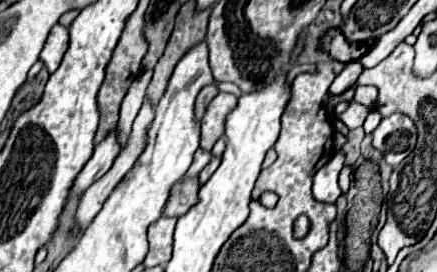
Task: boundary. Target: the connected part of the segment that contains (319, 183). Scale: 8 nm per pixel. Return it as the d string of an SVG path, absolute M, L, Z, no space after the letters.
M336 151L332 155L332 159L329 159L328 163L324 167L320 167L314 175L314 187L312 187L312 193L318 201L324 201L324 203L334 203L342 191L340 191L340 185L338 185L338 175L344 167L344 153L342 151Z

